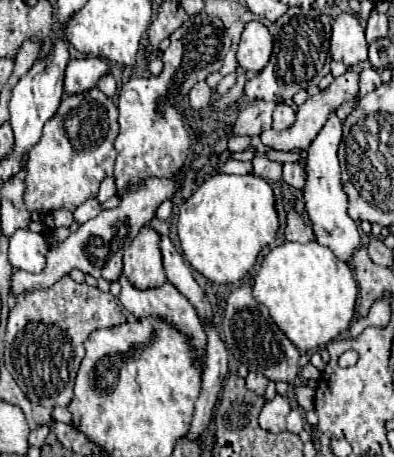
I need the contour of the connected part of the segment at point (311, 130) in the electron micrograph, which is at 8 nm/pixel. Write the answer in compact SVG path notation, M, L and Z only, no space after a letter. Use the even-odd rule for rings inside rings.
M346 70L342 76L334 78L334 82L326 88L326 90L320 90L316 96L310 96L300 108L298 108L298 118L296 118L296 124L288 130L282 130L280 136L262 136L260 134L260 140L266 148L272 148L272 150L282 150L282 152L290 152L290 150L306 150L310 146L310 142L316 138L316 134L324 128L326 120L330 114L334 114L344 102L352 100L354 96L358 94L358 74L354 70Z

